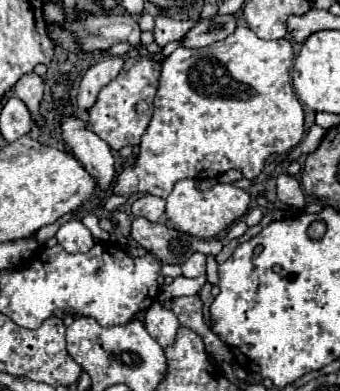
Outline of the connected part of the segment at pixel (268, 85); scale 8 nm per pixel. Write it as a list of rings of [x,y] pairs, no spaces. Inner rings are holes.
[[[238,25],[232,35],[208,47],[178,47],[162,63],[154,115],[142,135],[140,153],[136,161],[114,179],[112,193],[122,197],[150,193],[166,199],[180,179],[212,179],[228,169],[242,169],[246,179],[256,179],[268,155],[290,151],[304,135],[304,109],[290,79],[292,59],[294,49],[288,39],[264,41],[246,25]]]

